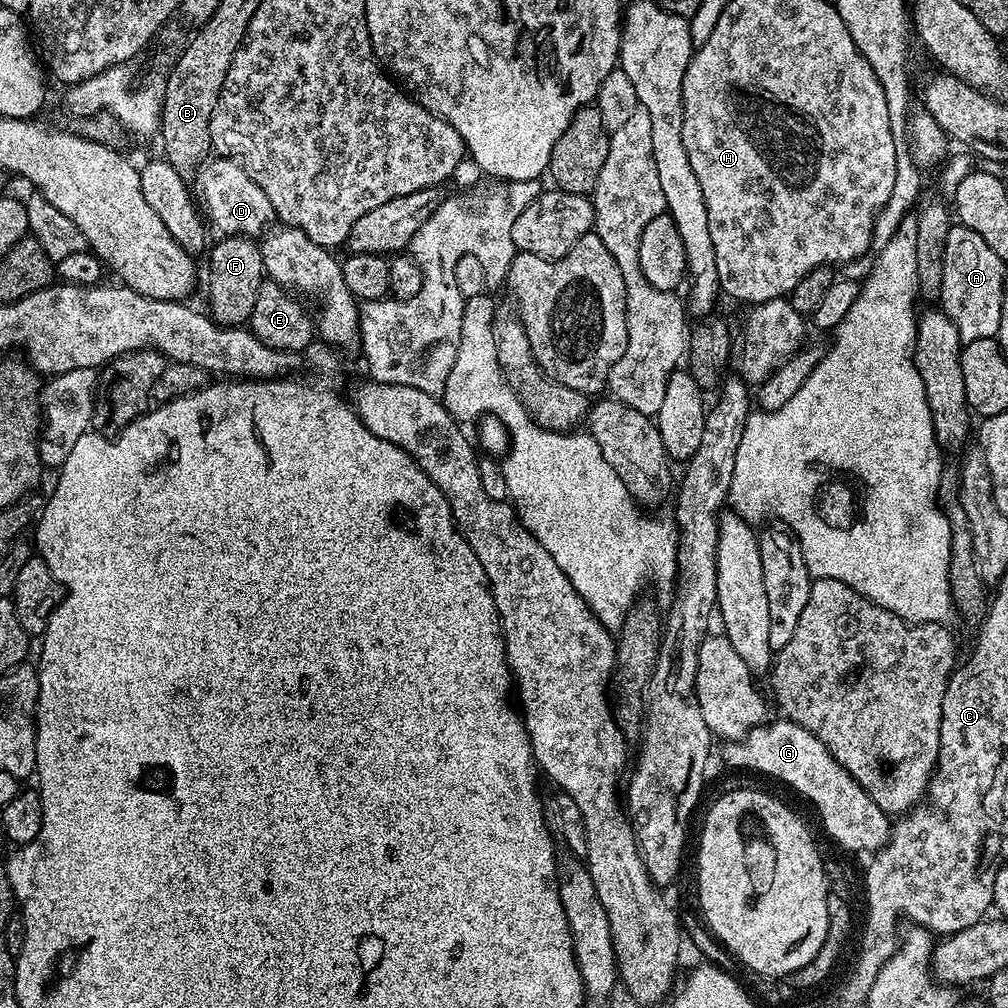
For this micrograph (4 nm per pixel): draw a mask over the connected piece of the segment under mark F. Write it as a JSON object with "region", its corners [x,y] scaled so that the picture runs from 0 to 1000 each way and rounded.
{"region":[[[219,233],[214,243],[209,243],[206,254],[205,309],[219,323],[242,323],[252,311],[256,286],[264,277],[258,243],[248,234]]]}

